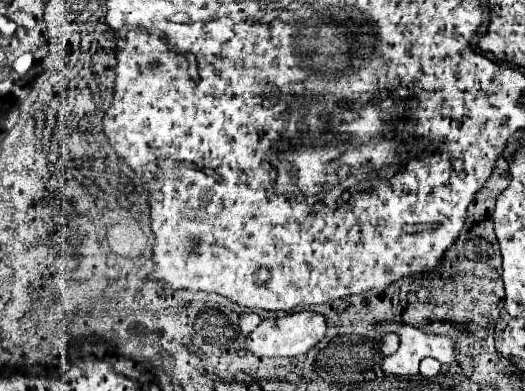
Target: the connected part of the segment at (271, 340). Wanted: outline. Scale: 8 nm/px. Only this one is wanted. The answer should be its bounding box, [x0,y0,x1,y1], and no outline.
[246,312,328,356]

